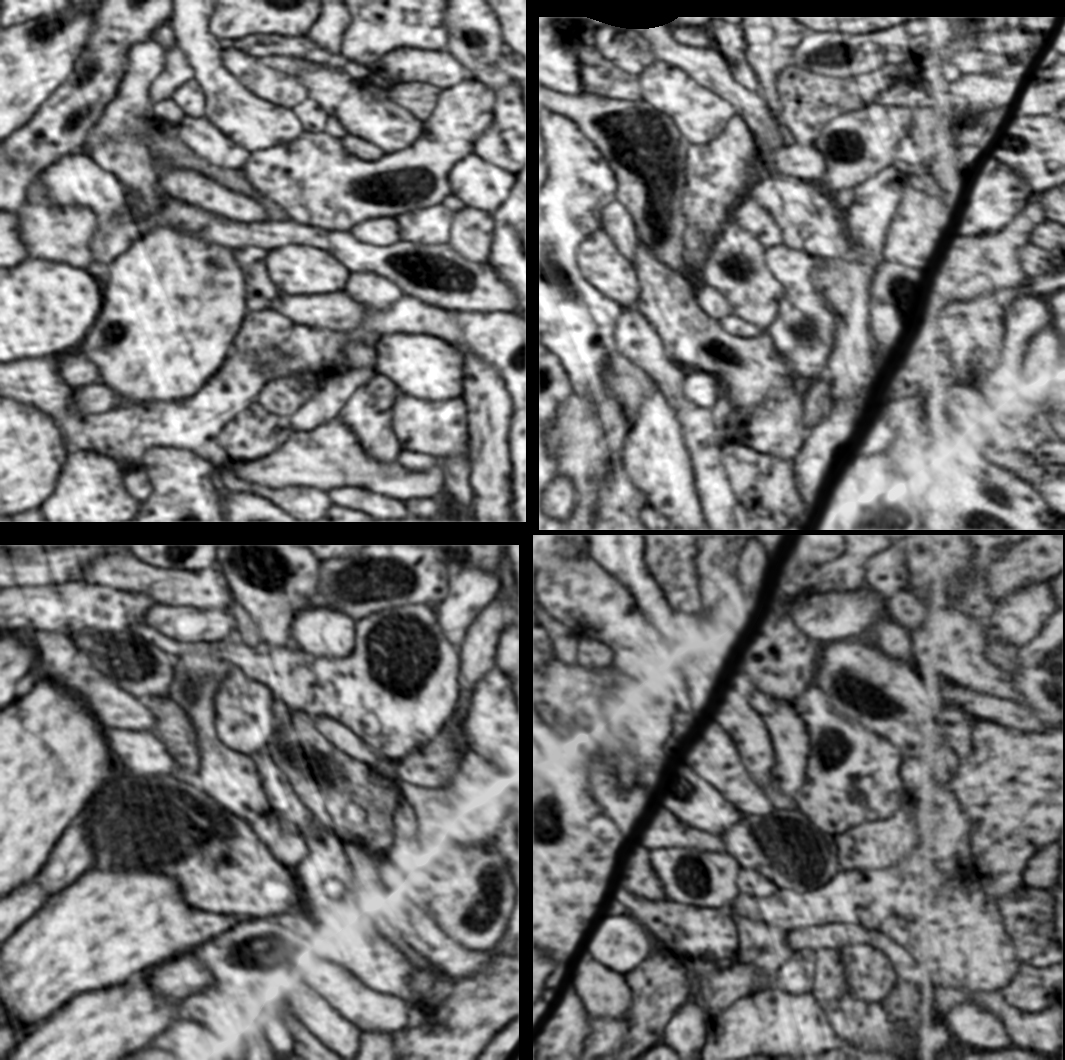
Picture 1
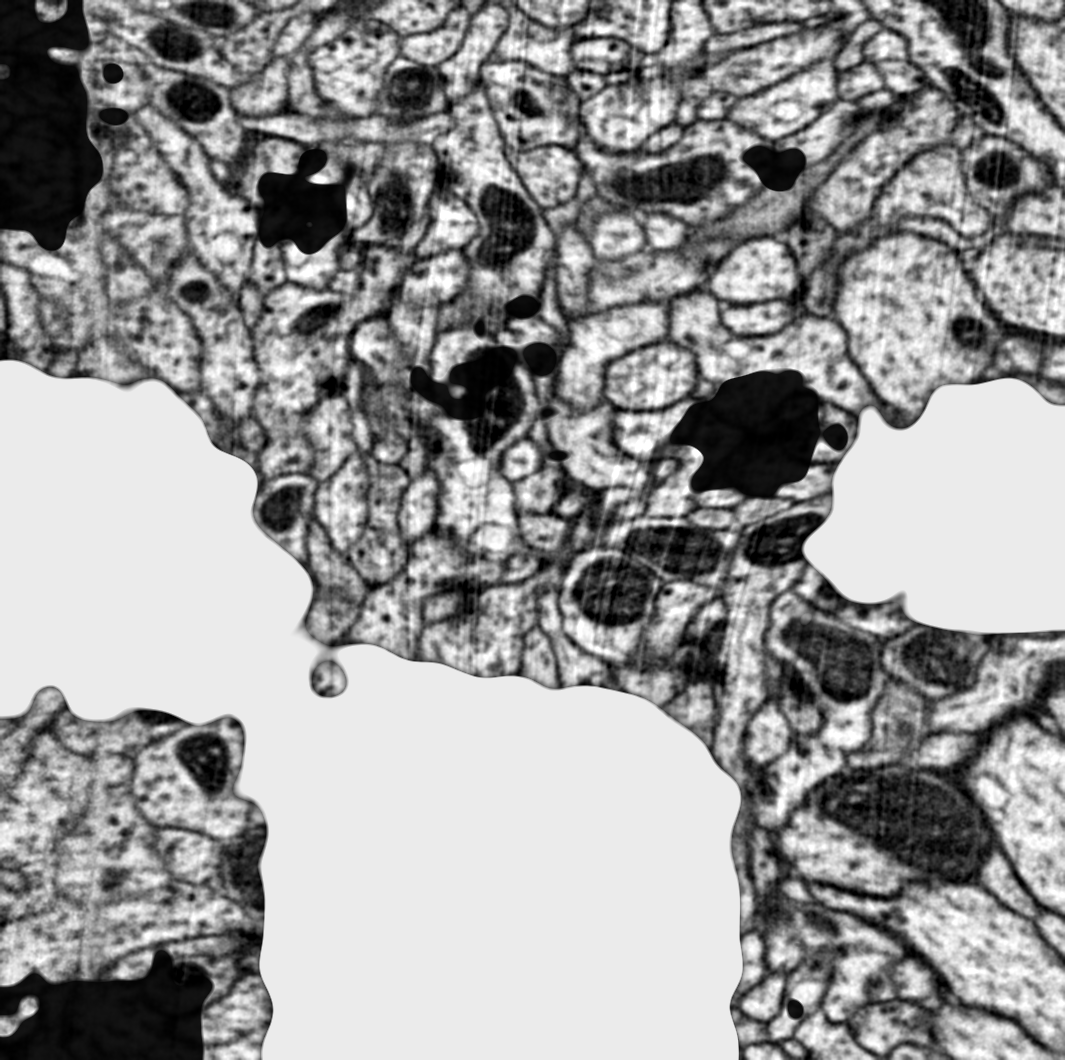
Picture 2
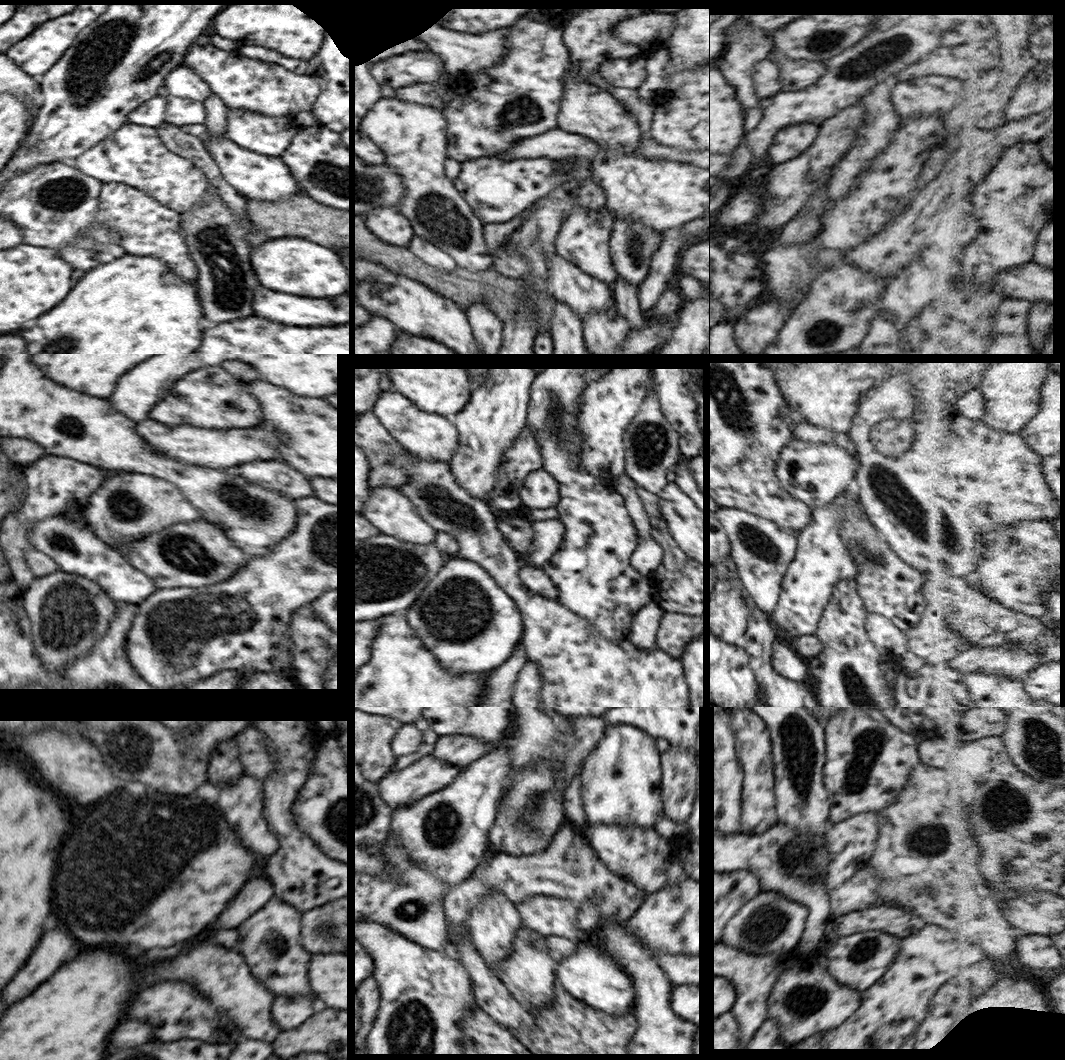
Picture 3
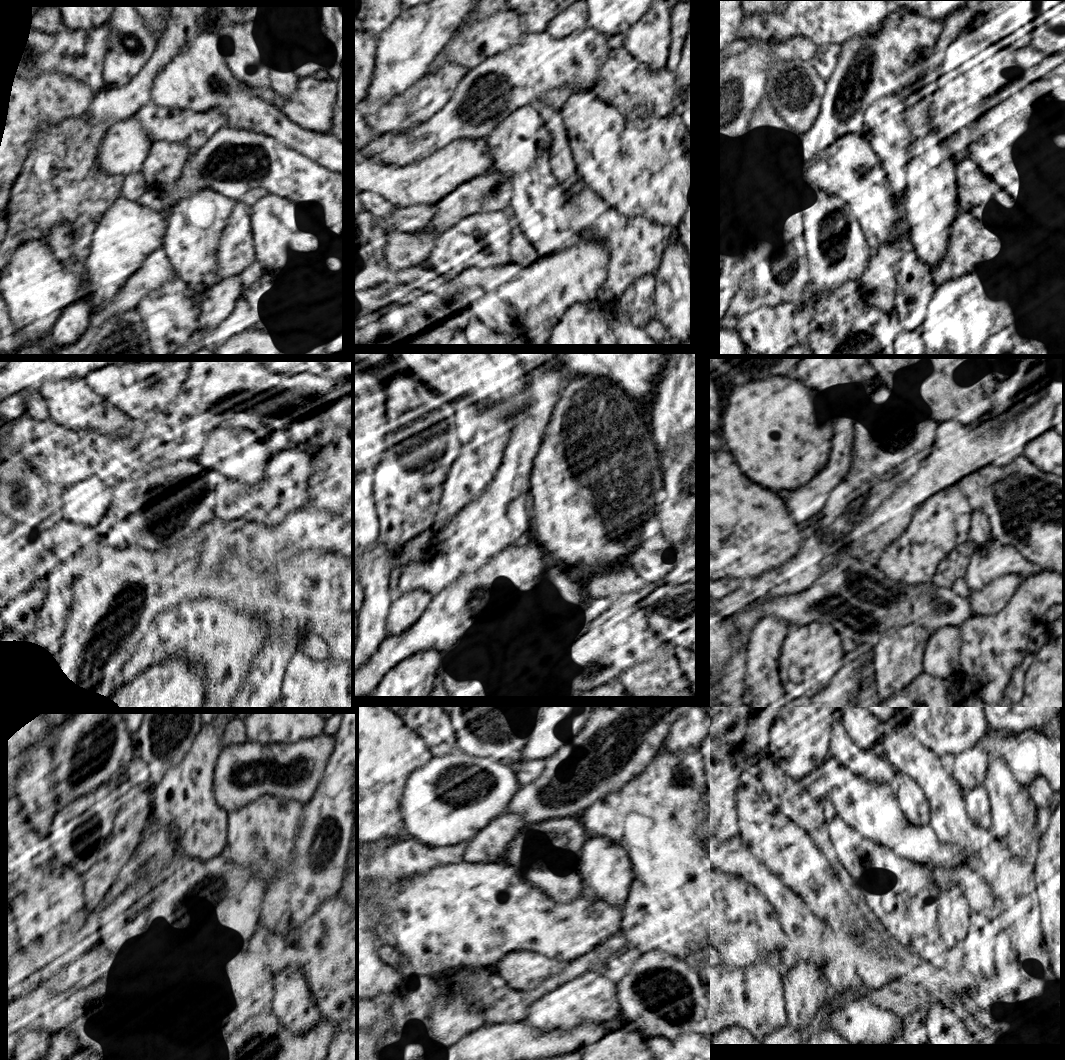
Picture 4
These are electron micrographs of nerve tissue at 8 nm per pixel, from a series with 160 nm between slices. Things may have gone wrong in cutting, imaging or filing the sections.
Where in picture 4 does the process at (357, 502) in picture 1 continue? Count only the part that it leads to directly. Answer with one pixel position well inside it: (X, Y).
(961, 313)

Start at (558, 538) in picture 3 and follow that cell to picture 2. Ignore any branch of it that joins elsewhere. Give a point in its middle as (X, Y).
(546, 532)

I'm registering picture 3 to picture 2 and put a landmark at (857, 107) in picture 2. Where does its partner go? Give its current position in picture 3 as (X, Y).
(199, 134)

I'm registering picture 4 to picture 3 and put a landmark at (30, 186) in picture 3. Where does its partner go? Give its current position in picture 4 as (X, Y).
(904, 447)

